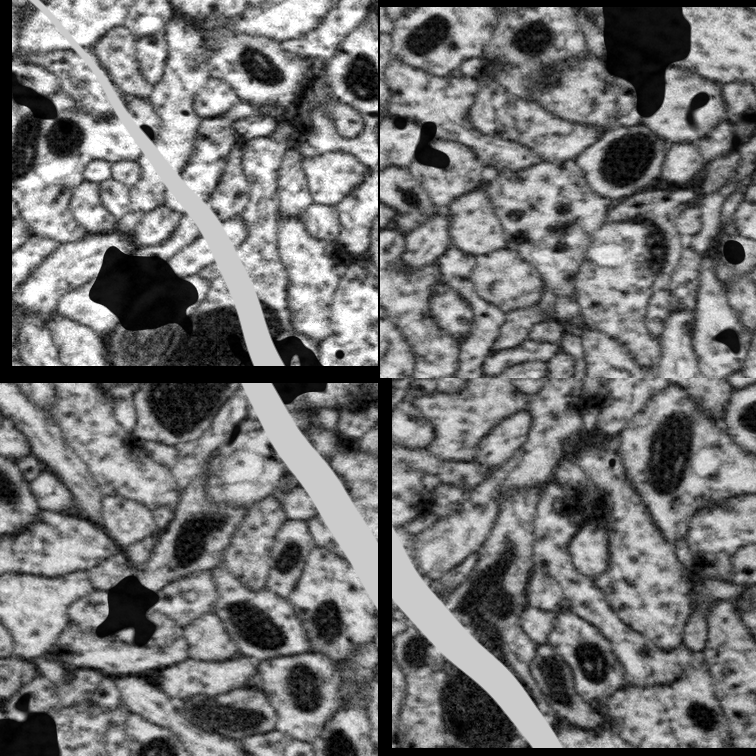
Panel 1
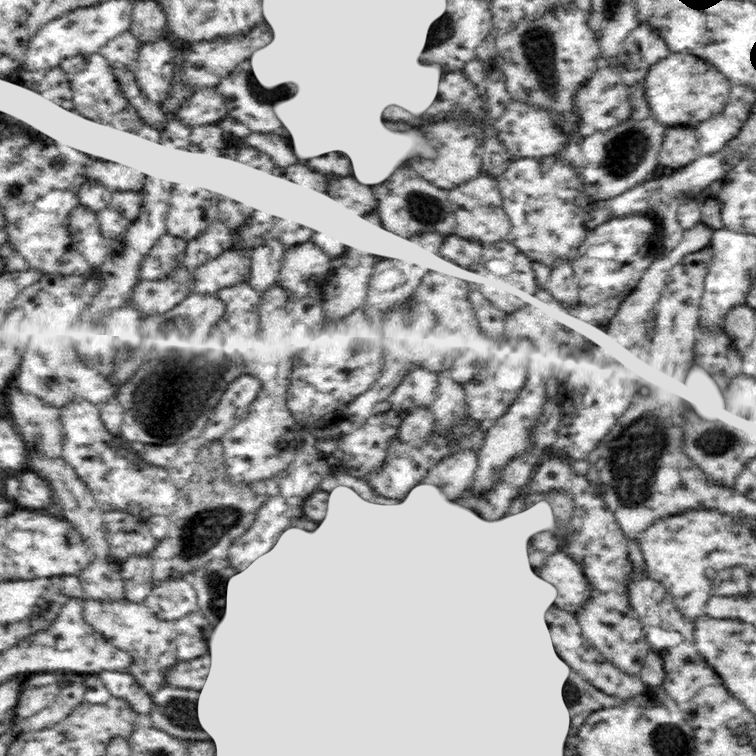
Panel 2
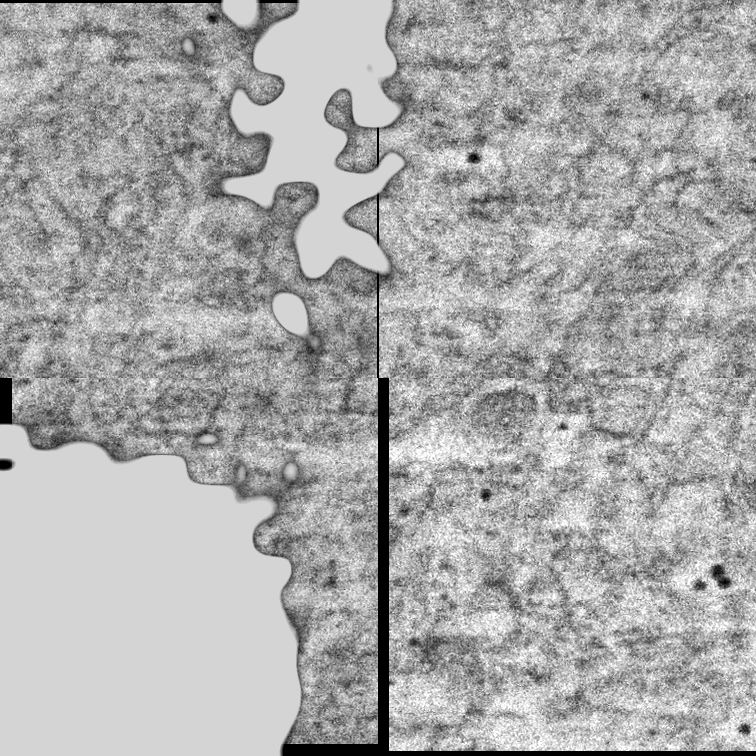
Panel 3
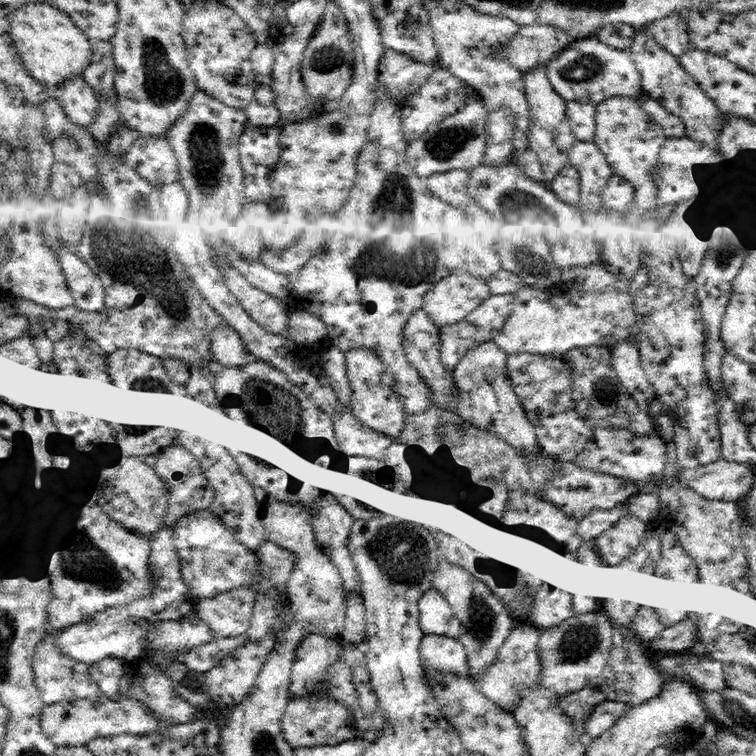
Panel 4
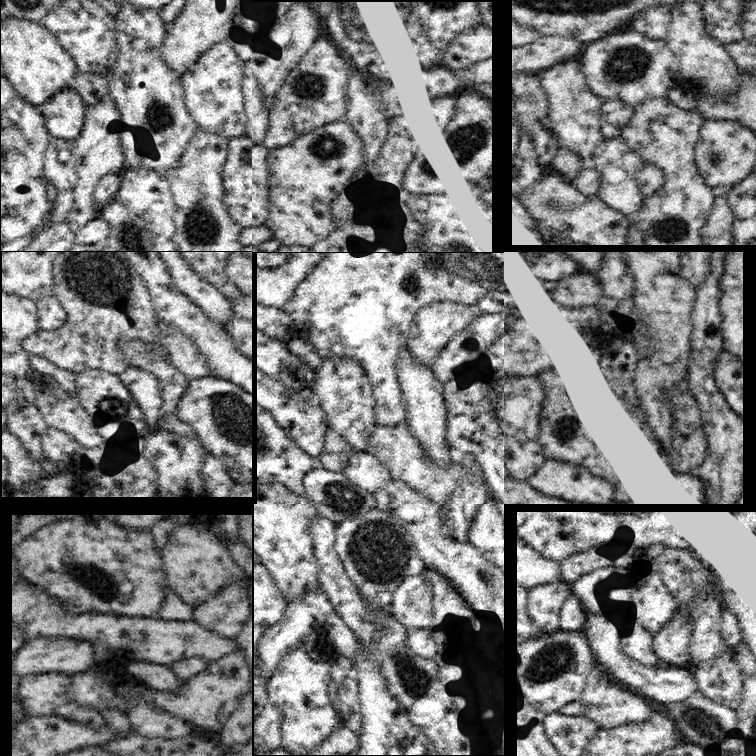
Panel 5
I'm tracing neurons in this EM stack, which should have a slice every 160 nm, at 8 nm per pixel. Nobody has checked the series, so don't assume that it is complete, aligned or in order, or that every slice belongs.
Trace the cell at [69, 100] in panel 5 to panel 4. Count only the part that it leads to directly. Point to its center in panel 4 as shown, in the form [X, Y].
[80, 103]

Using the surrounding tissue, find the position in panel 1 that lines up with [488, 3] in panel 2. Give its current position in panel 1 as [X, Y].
[485, 15]

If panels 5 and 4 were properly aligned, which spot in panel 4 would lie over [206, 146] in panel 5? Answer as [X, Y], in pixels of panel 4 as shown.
[214, 125]

